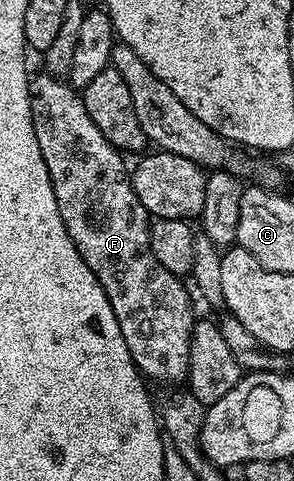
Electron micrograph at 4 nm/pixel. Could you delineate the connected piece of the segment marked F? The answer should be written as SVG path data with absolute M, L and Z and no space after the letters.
M41 74L42 76L34 76L30 81L30 109L32 110L32 122L36 130L36 142L40 142L40 154L44 158L44 162L48 166L48 174L52 182L52 190L56 194L56 206L60 206L60 218L64 222L64 226L68 230L68 238L72 238L72 242L76 246L76 250L80 254L80 258L84 258L84 262L88 266L88 270L92 270L92 274L100 282L102 293L108 298L108 302L112 306L112 314L116 314L116 322L120 322L120 334L124 334L124 342L128 342L128 350L134 359L134 365L138 367L138 371L142 373L147 381L159 380L162 384L178 384L186 380L188 374L188 354L190 353L190 339L192 338L192 330L196 323L196 315L194 316L194 304L190 301L191 289L185 288L183 277L172 274L168 270L164 270L164 266L160 266L160 262L156 262L156 258L150 249L150 226L152 217L147 212L146 207L138 203L134 186L132 183L131 173L128 171L128 164L124 161L123 153L117 148L113 148L108 142L108 138L104 138L104 134L100 134L100 130L96 126L96 122L92 122L92 118L88 114L88 110L84 106L81 95L65 79L49 74Z

